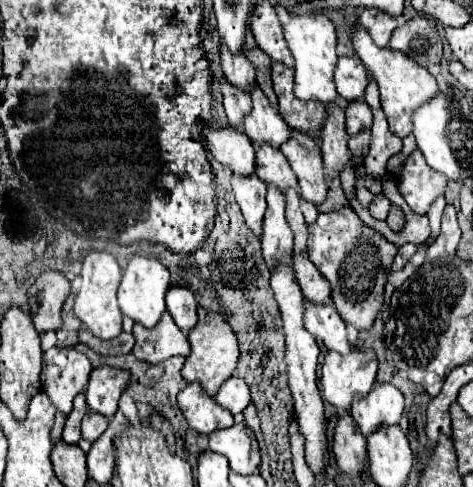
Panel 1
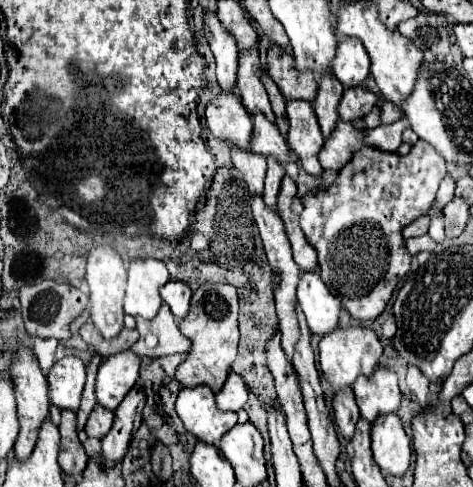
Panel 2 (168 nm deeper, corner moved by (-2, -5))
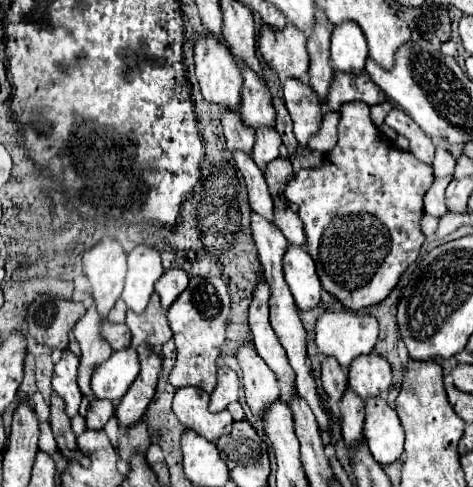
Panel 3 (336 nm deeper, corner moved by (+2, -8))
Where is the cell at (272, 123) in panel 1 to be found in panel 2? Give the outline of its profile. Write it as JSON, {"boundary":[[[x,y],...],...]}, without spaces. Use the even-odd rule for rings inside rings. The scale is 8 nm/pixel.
{"boundary":[[[257,49],[253,51],[241,51],[239,53],[239,71],[237,71],[237,93],[249,111],[249,115],[265,115],[269,121],[275,121],[269,97],[265,93],[265,87],[259,81],[261,75],[261,63]]]}

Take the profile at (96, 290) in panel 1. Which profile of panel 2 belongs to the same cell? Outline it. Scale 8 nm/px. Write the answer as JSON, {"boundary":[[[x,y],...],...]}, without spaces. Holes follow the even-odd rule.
{"boundary":[[[95,247],[89,253],[87,259],[87,275],[85,275],[87,283],[89,283],[89,301],[91,301],[91,319],[95,329],[99,331],[101,337],[105,339],[113,339],[121,333],[123,329],[123,295],[125,295],[125,281],[127,281],[127,269],[123,259],[119,257],[119,253],[111,247]]]}

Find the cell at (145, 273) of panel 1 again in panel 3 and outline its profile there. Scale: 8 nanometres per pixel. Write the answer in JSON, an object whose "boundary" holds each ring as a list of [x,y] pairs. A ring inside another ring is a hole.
{"boundary":[[[139,244],[127,254],[127,278],[121,298],[133,312],[143,312],[147,308],[153,286],[161,274],[163,266],[157,248]]]}

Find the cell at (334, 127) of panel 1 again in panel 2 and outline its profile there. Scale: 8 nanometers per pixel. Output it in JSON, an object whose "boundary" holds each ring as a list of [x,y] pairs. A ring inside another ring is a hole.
{"boundary":[[[331,73],[319,79],[319,91],[317,91],[317,99],[313,101],[313,109],[317,113],[317,121],[325,139],[329,139],[329,135],[333,133],[339,121],[337,107],[341,97],[343,97],[343,87],[335,77],[331,77]]]}

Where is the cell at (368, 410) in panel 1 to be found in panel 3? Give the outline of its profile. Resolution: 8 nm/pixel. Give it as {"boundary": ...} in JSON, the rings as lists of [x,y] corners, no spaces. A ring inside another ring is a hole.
{"boundary":[[[379,354],[357,356],[349,366],[349,384],[365,400],[371,396],[385,396],[391,386],[391,364]]]}

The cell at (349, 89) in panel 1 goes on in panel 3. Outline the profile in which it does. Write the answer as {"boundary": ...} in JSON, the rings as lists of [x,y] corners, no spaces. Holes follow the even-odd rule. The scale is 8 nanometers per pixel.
{"boundary":[[[345,20],[331,34],[331,62],[343,72],[361,72],[367,60],[367,40],[353,20]]]}

